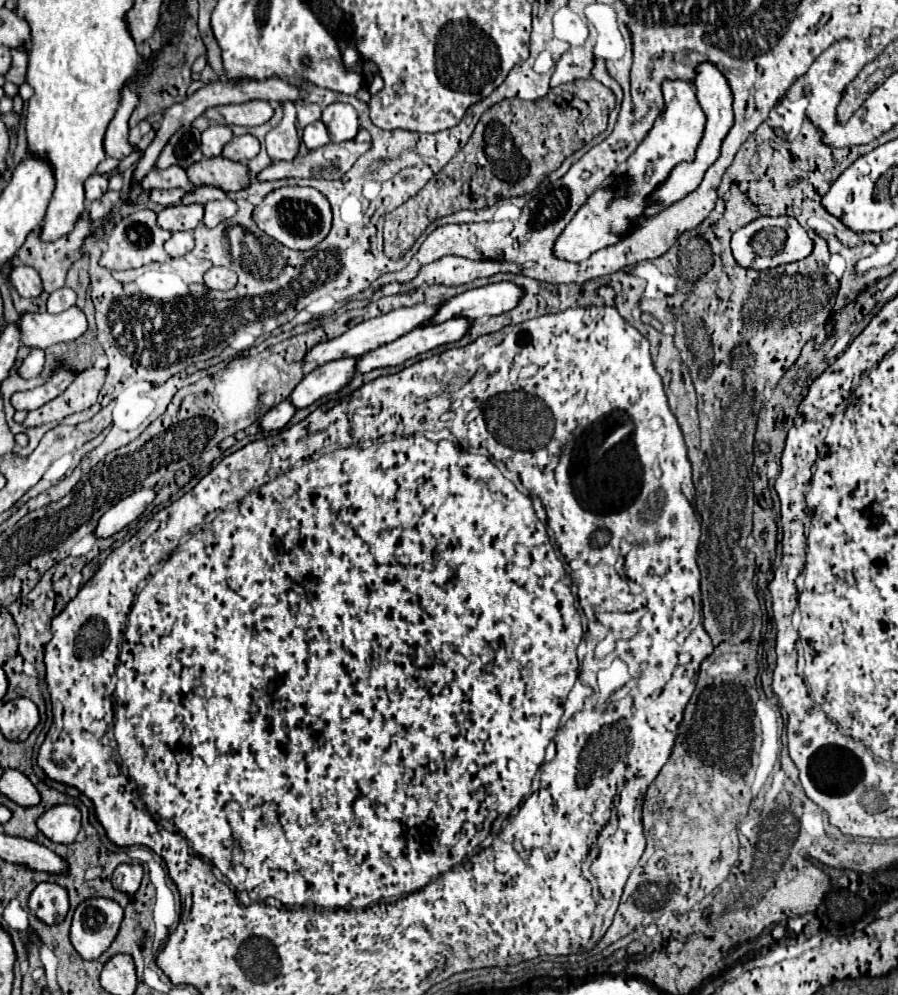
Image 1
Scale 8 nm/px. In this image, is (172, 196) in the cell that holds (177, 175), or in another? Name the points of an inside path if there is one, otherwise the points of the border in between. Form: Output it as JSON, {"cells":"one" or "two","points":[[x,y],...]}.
{"cells":"two","points":[[148,195],[155,190],[168,190],[173,188],[184,189],[184,191],[187,192]]}

